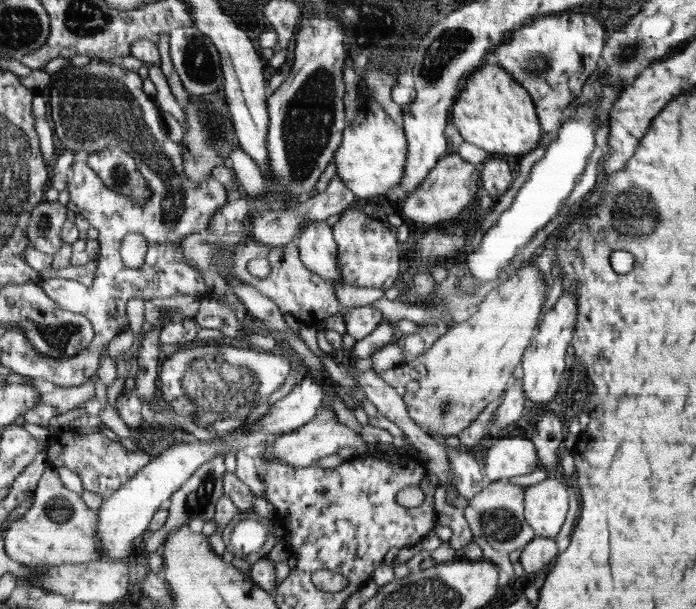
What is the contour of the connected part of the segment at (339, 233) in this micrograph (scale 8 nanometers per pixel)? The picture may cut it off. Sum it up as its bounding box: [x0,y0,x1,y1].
[332,208,400,292]

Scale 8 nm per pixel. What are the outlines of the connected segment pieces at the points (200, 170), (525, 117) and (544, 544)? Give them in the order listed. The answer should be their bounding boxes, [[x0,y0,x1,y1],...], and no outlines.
[[181,92,242,186],[451,62,543,157],[519,536,560,573]]

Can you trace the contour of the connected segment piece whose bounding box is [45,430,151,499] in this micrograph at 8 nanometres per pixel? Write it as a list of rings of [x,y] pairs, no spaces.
[[[72,430],[70,434],[68,431],[63,433],[64,438],[54,440],[45,450],[49,463],[57,466],[58,469],[68,468],[74,471],[82,480],[85,490],[101,495],[102,499],[118,491],[151,461],[151,455],[147,452],[127,450],[120,442],[114,442],[100,432],[74,436],[74,438],[72,438]]]

